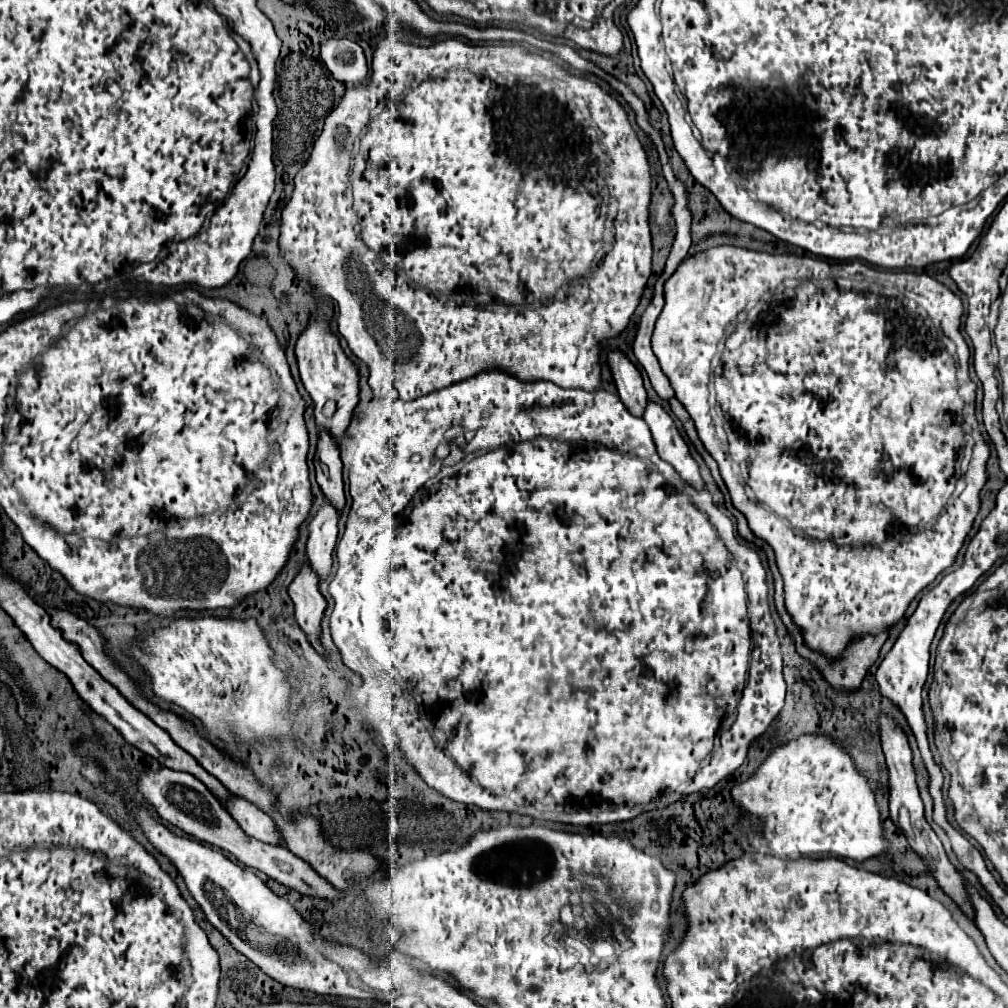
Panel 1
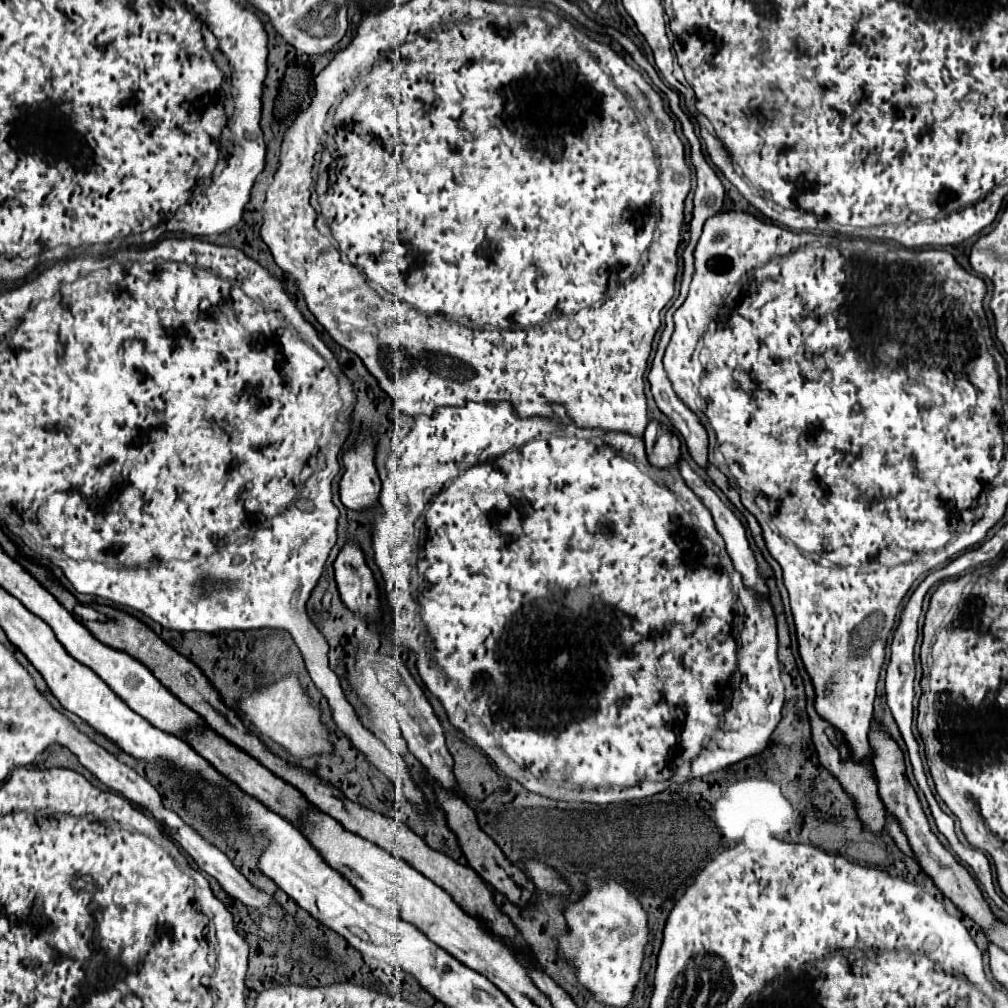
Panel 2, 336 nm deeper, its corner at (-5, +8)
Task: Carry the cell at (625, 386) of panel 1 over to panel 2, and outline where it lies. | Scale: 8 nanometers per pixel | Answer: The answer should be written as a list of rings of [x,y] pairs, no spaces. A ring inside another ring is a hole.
[[[655,419],[649,421],[643,439],[645,439],[647,457],[655,467],[667,467],[679,461],[679,455],[681,455],[679,437],[671,433],[667,425],[661,425]]]

